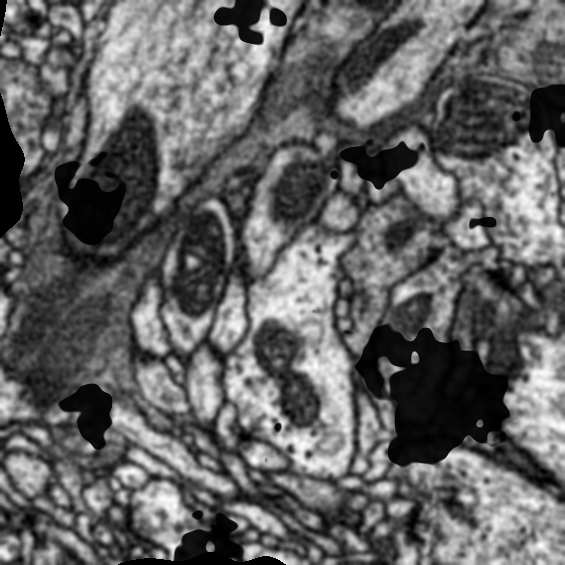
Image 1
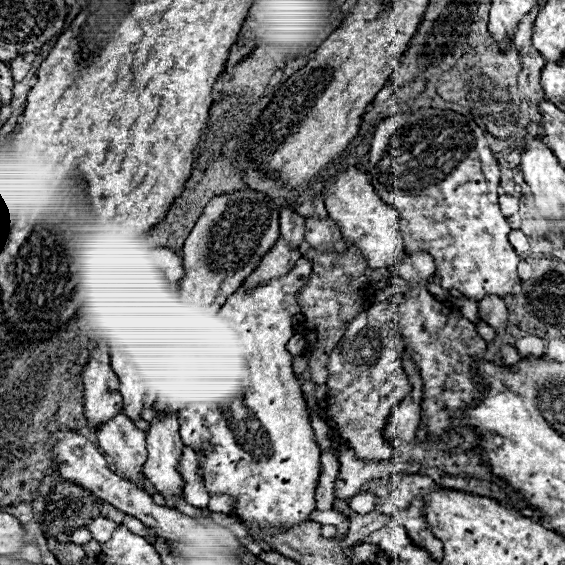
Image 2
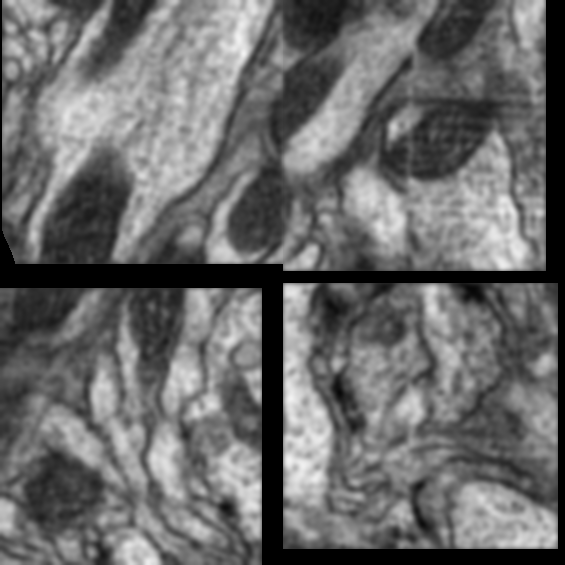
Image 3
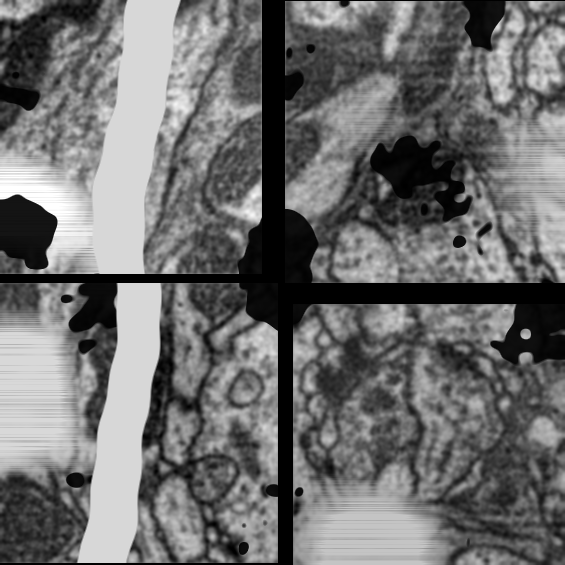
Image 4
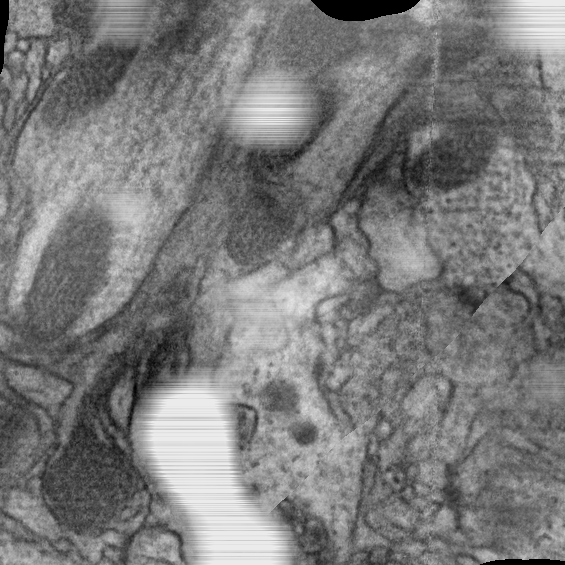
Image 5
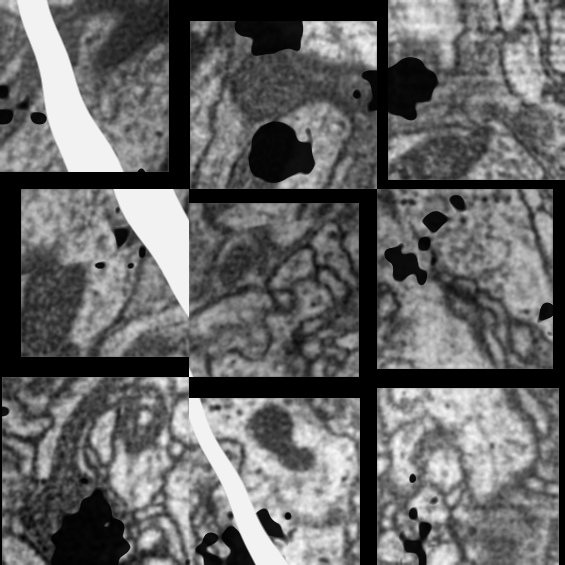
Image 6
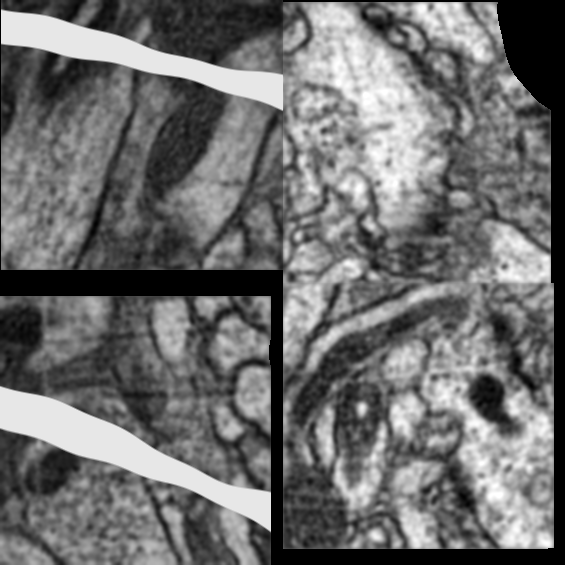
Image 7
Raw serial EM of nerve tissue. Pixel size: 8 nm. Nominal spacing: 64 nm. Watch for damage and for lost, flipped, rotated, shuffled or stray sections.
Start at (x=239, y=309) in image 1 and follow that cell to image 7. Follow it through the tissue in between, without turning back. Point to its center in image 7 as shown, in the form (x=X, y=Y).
(x=408, y=415)

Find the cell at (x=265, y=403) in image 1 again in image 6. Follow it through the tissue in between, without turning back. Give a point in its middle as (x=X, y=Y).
(x=285, y=506)

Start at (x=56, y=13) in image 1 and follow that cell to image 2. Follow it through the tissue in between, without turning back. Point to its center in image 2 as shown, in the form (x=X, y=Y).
(x=0, y=74)

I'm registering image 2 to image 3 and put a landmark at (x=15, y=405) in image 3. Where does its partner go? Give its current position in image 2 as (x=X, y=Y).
(x=13, y=424)

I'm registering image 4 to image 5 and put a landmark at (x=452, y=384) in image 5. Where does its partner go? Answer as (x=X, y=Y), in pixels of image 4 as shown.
(x=414, y=471)

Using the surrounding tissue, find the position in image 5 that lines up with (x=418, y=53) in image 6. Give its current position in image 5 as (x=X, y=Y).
(x=458, y=48)

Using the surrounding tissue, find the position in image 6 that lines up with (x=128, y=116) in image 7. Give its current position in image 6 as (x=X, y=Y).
(x=203, y=149)

